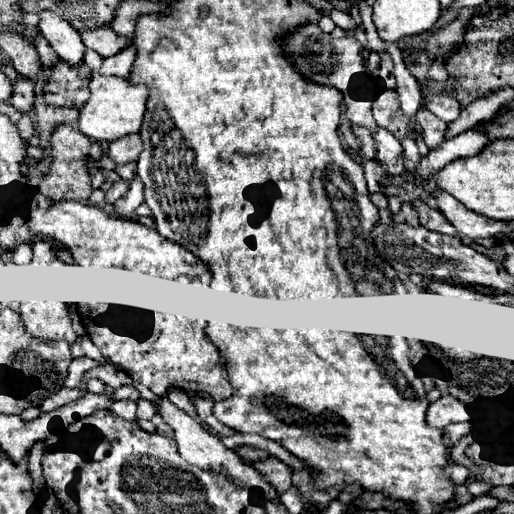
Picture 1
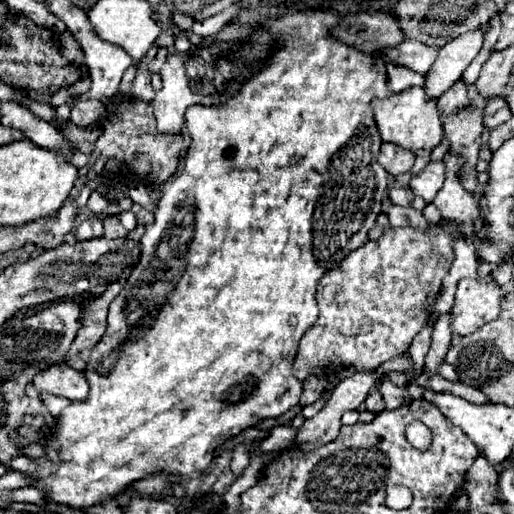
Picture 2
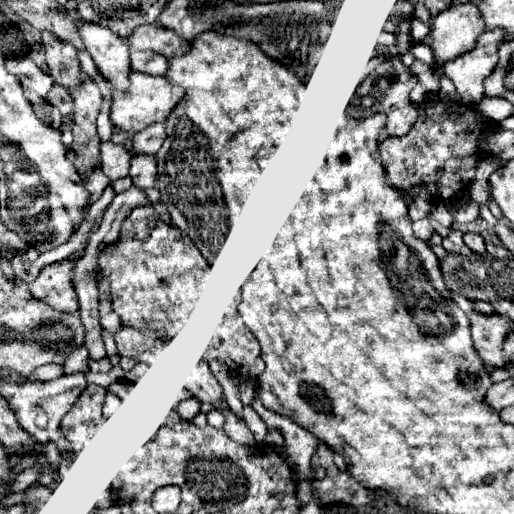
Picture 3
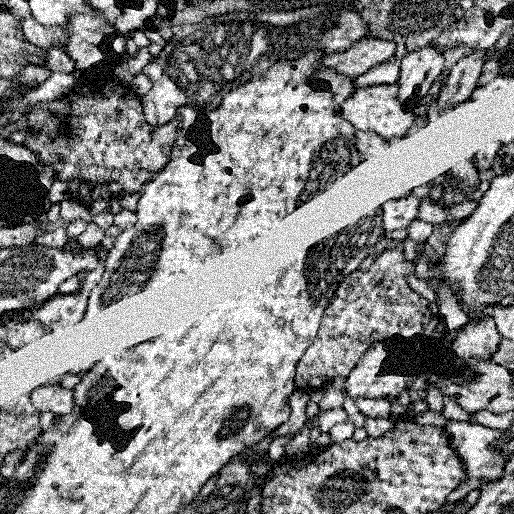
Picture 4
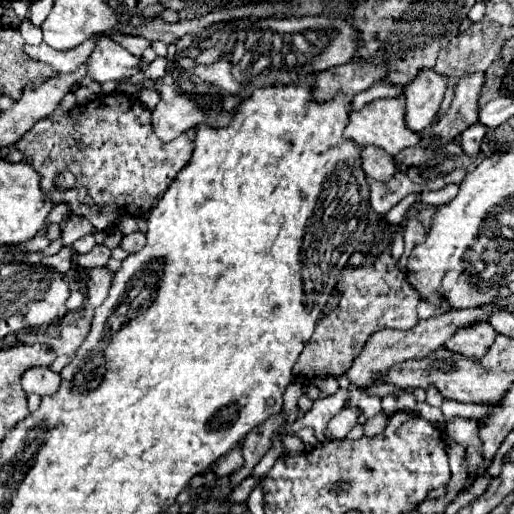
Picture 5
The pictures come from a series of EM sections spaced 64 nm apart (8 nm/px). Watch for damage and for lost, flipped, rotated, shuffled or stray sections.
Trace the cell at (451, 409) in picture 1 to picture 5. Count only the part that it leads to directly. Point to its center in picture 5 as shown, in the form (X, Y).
(42, 381)

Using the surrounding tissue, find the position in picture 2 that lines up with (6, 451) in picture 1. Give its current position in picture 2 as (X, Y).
(513, 444)

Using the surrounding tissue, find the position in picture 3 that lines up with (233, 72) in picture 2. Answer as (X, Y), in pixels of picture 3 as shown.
(310, 57)

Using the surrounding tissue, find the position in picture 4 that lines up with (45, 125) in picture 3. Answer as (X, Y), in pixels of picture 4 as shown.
(508, 171)

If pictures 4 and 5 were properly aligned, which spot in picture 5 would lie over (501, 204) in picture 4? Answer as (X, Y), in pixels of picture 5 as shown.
(490, 183)

